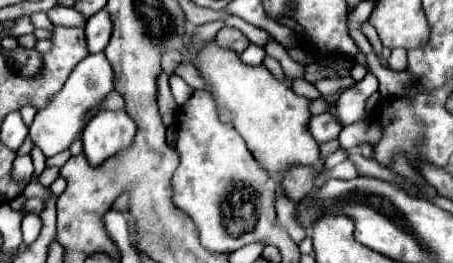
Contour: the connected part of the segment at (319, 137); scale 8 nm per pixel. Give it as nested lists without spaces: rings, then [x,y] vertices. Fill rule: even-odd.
[[[326,112],[326,114],[320,114],[320,116],[312,116],[308,130],[318,144],[324,144],[324,142],[338,138],[342,124],[338,122],[338,118],[334,118],[330,112]]]

